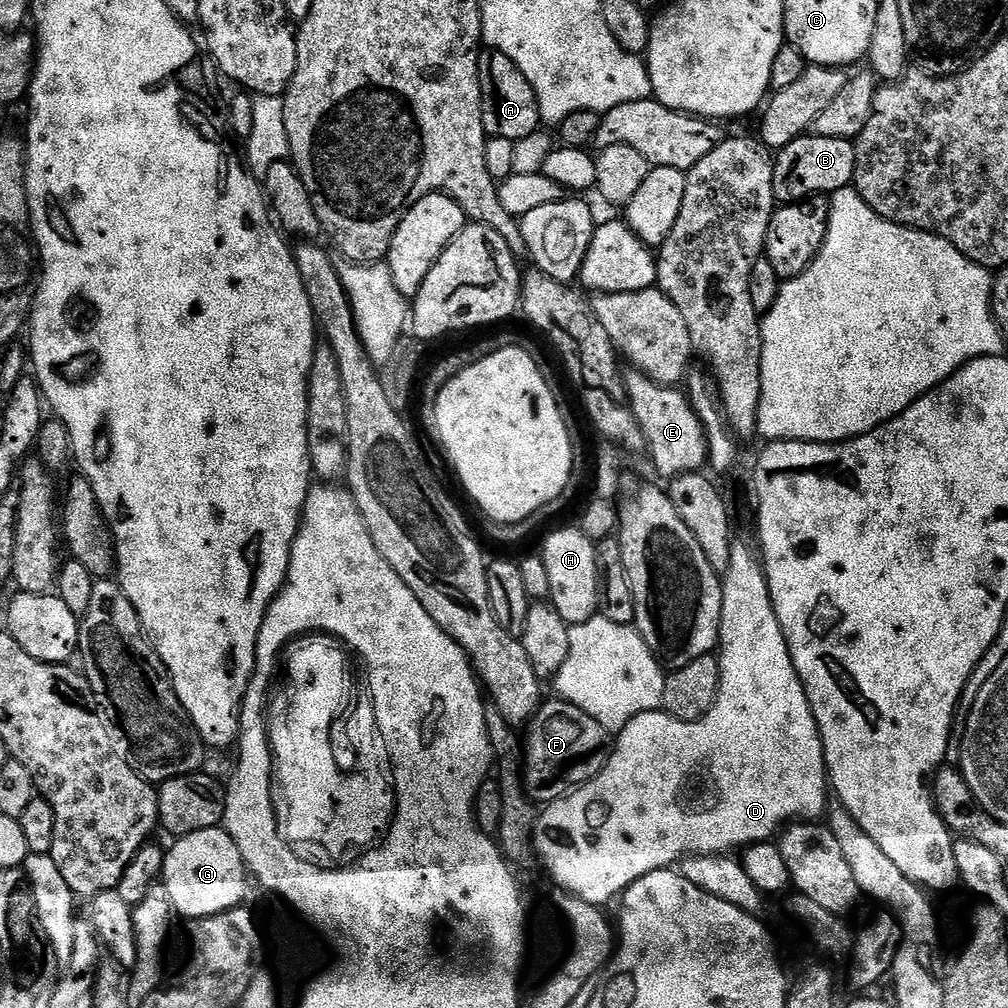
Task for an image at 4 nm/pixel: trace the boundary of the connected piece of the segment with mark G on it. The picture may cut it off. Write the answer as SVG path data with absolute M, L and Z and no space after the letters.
M223 827L210 830L198 830L194 834L186 834L175 841L171 849L167 849L164 858L162 884L168 887L167 903L177 912L188 916L189 921L200 920L204 916L216 916L219 912L229 912L231 908L239 908L245 903L244 895L248 892L250 873L244 863L242 854Z

